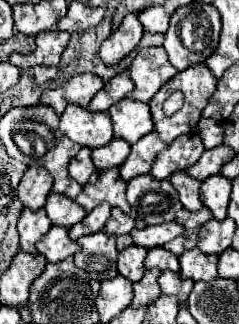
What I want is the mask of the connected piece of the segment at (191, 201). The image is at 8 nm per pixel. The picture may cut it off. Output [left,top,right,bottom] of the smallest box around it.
[169,171,203,211]

